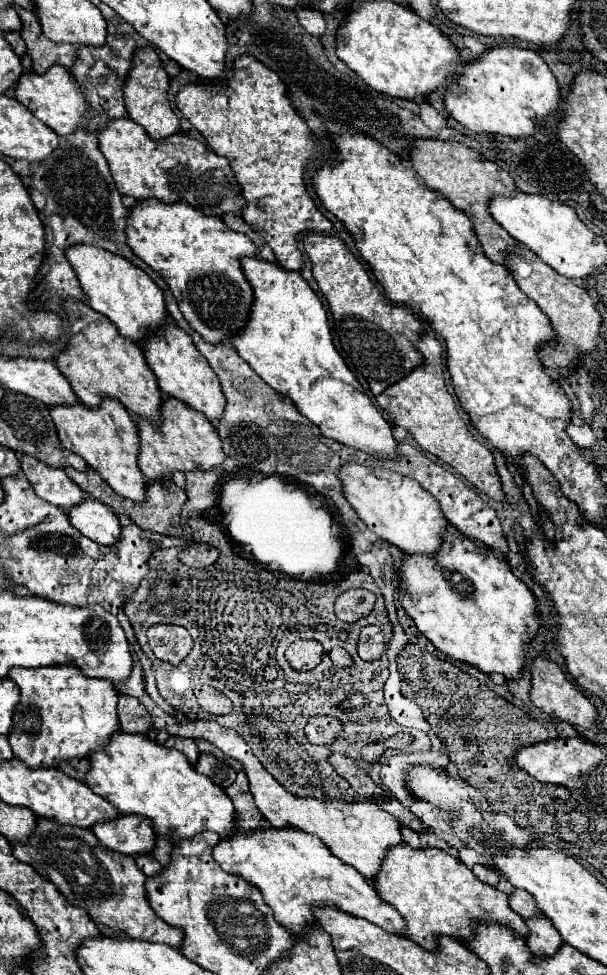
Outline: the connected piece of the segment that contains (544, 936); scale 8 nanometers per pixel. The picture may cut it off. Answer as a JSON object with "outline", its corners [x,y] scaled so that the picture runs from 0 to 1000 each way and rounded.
{"outline":[[[883,939],[867,944],[870,948],[870,972],[883,983],[906,983],[913,981],[913,976],[929,968],[926,962],[919,960],[919,954],[909,952],[906,944],[900,939]]]}

